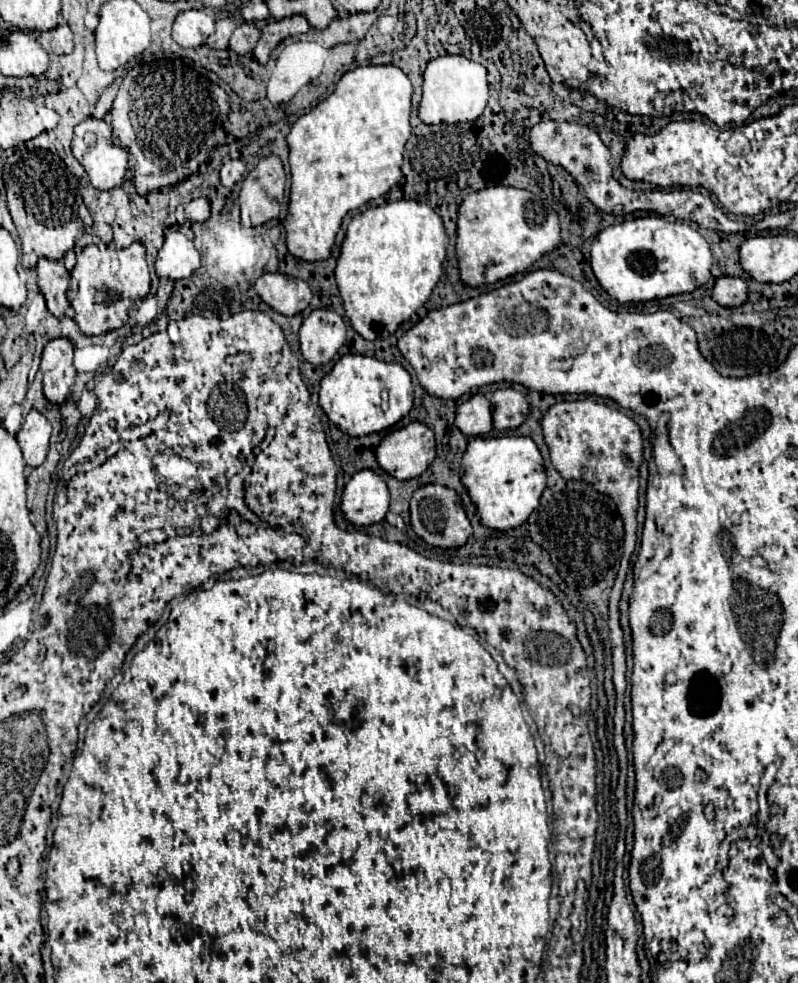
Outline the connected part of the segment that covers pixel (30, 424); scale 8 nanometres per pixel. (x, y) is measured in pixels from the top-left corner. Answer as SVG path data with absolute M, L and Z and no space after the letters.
M32 409L26 415L24 425L16 435L18 445L20 445L22 453L24 453L24 461L30 467L38 467L38 465L44 463L44 459L48 455L50 433L52 433L50 421L38 409Z

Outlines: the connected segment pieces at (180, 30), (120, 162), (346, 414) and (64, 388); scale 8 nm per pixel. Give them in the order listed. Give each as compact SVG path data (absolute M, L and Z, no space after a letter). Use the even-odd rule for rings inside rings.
M198 9L182 11L174 19L172 37L182 47L200 47L212 33L214 33L214 17L210 17L204 11Z
M88 117L74 127L72 153L82 163L82 167L86 169L92 187L96 187L98 191L110 191L110 189L118 187L124 181L126 171L128 171L128 155L120 147L112 145L110 135L112 135L110 133L110 123L106 119Z
M344 355L342 359L338 359L336 365L332 367L332 371L328 375L324 375L324 379L320 381L318 395L320 395L320 407L324 409L328 419L334 425L338 425L340 431L348 433L350 437L364 437L364 435L378 433L382 429L392 427L394 423L398 423L402 417L408 415L408 411L412 409L412 399L414 399L410 375L402 365L384 363L374 357L366 357L366 355ZM382 395L388 395L386 405L382 403Z
M66 337L52 339L42 353L40 371L44 375L44 395L52 403L64 403L70 397L70 389L76 379L72 365L74 345Z

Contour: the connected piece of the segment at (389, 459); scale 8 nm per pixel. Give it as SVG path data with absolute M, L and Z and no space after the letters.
M418 421L386 435L376 449L378 465L400 481L422 475L432 465L434 457L434 433Z

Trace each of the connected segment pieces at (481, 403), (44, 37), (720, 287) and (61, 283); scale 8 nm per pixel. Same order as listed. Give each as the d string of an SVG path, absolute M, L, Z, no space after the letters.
M476 393L470 399L466 399L456 409L456 427L470 437L480 437L490 433L492 431L490 401L482 393Z
M58 25L46 33L40 33L36 39L48 53L66 55L72 51L72 31L68 25Z
M718 277L712 297L722 307L740 307L748 299L746 281L740 277Z
M46 257L38 259L38 287L46 297L48 309L52 315L62 317L68 309L66 291L70 287L70 273L64 267L64 261L50 261Z

